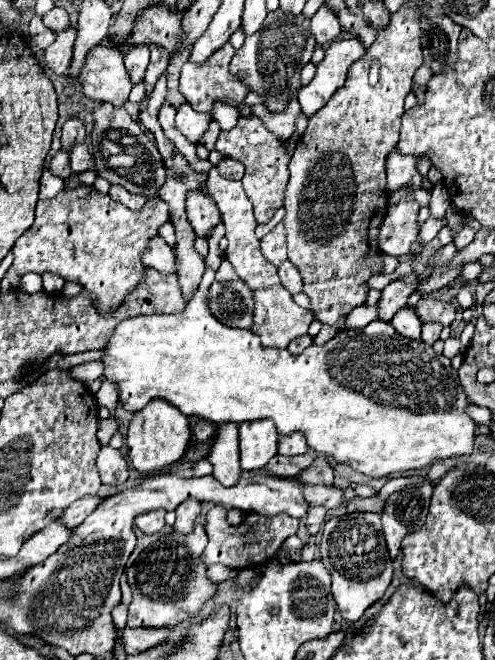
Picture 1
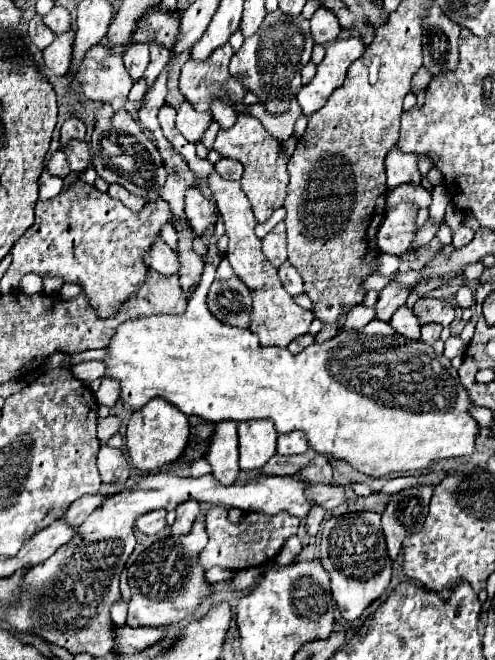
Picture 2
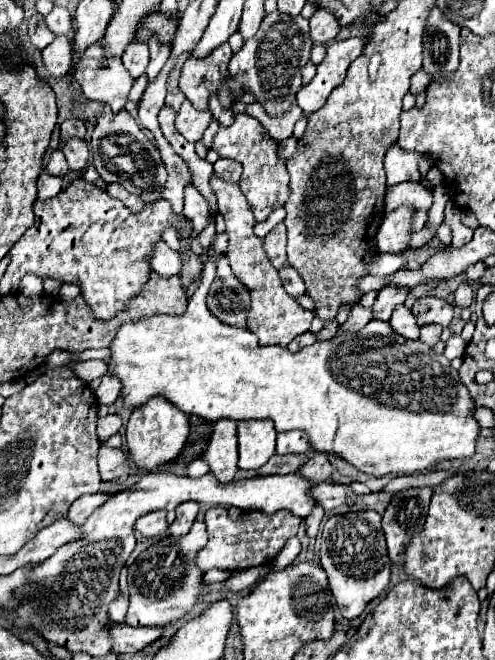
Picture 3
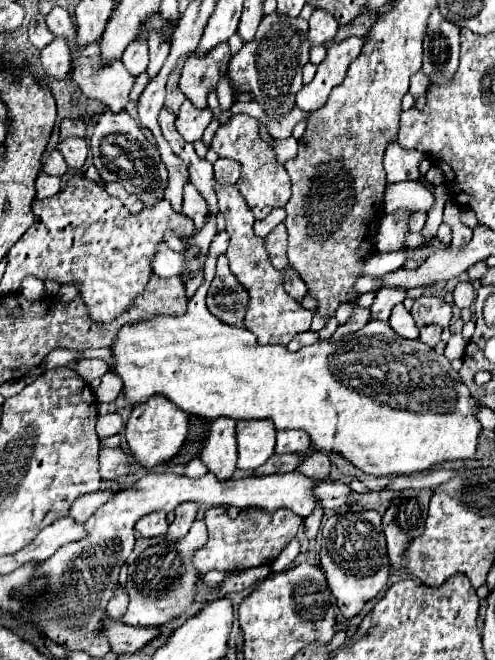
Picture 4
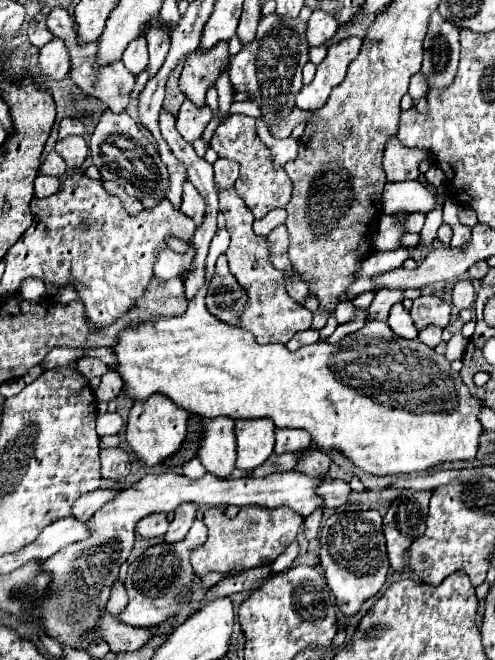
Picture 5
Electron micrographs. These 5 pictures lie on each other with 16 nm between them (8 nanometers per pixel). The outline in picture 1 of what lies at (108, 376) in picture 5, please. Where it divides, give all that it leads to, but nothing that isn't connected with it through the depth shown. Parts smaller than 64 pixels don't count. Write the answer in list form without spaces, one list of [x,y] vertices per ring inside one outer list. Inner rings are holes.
[[[102,380],[102,386],[96,392],[96,400],[98,400],[100,406],[106,406],[106,408],[112,410],[116,406],[116,400],[118,400],[116,384],[108,384],[108,380]]]

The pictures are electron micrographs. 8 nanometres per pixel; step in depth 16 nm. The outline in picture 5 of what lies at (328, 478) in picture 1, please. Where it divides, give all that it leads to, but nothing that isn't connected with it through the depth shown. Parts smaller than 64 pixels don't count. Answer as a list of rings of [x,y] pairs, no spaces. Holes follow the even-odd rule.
[[[306,448],[300,452],[300,464],[296,464],[296,470],[308,476],[322,476],[328,472],[330,454],[328,452],[316,452],[316,448]]]

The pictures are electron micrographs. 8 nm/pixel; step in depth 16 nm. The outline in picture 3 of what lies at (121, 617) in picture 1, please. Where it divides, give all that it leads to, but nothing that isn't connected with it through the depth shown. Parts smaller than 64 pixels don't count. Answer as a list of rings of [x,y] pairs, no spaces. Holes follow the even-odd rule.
[[[122,590],[118,592],[116,600],[114,600],[108,608],[110,608],[110,610],[108,610],[108,614],[110,614],[110,618],[112,618],[112,620],[116,620],[116,622],[124,622],[124,614],[126,614],[128,609],[128,598],[124,596],[124,592],[122,592]]]

